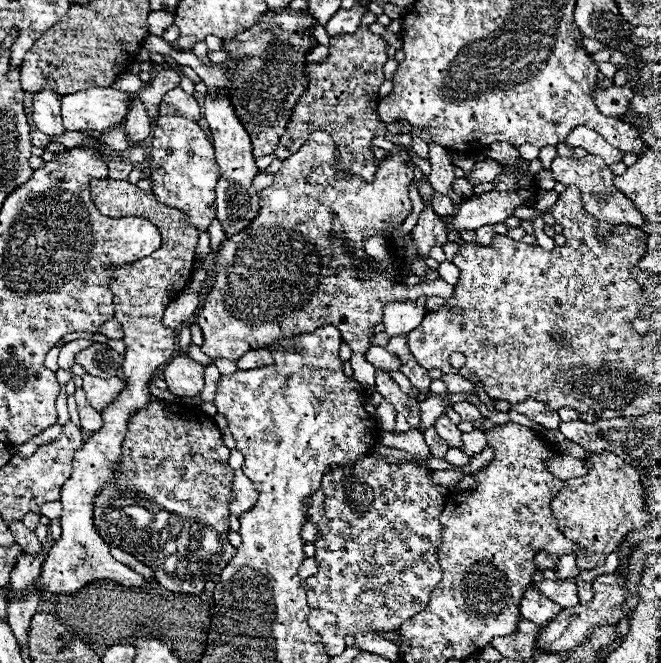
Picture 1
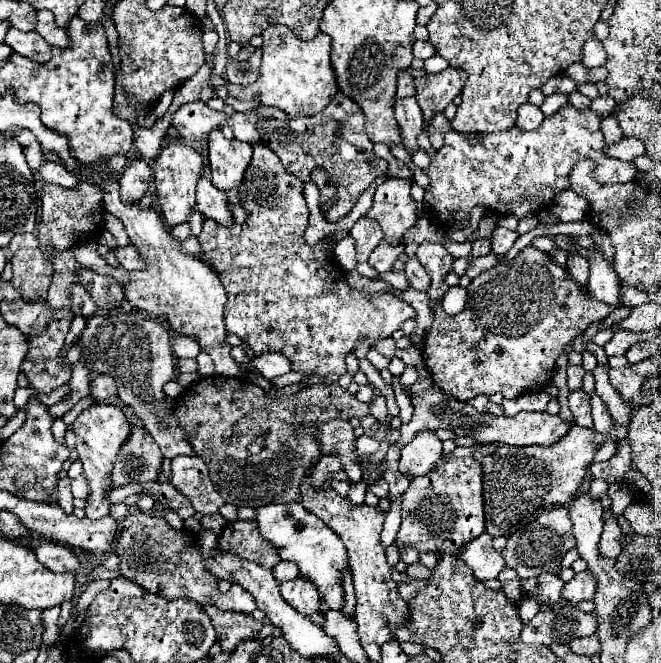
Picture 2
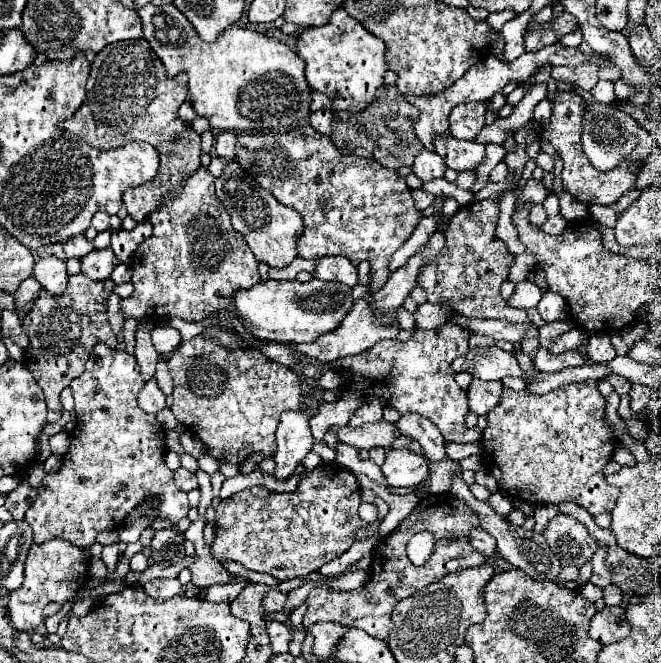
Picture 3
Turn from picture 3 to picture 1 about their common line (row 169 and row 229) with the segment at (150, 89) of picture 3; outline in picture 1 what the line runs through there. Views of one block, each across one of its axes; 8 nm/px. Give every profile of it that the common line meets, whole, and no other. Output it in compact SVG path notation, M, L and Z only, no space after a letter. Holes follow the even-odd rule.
M90 180L90 192L92 192L92 202L104 216L119 218L126 214L138 214L148 218L156 224L162 232L162 246L146 256L140 258L138 262L122 264L112 270L112 280L110 280L110 290L114 294L114 304L116 312L114 318L122 324L124 330L124 344L126 344L126 354L124 354L124 390L120 396L114 400L114 404L106 406L102 414L102 428L94 432L80 450L74 452L74 472L66 480L60 492L60 502L64 506L62 510L62 536L60 540L50 548L42 574L38 580L40 592L50 592L50 594L66 594L80 590L82 586L90 584L92 580L112 580L128 588L140 588L146 586L146 580L130 570L128 566L120 564L110 556L108 544L104 538L98 534L94 526L94 500L102 488L106 488L114 480L116 466L120 462L122 454L122 440L128 430L128 418L136 412L142 410L146 404L150 404L152 394L148 390L150 376L160 364L166 364L174 358L176 350L176 330L166 328L162 324L162 314L166 306L176 300L182 290L188 286L192 272L194 272L194 262L196 262L196 244L198 244L198 228L190 226L188 214L184 214L178 208L166 206L156 200L152 190L140 190L136 184L130 184L128 180Z

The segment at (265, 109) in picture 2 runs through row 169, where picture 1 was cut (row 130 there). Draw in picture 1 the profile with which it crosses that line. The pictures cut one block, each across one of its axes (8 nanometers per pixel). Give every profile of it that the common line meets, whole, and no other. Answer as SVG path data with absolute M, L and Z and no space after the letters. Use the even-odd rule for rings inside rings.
M360 26L356 34L338 34L330 38L330 54L322 64L306 64L306 92L292 110L288 128L274 150L276 158L288 158L298 150L314 130L324 130L332 136L338 150L338 170L344 174L374 180L376 164L372 154L372 138L386 136L386 124L378 116L378 88L384 82L382 66L388 60L386 42L372 34L368 26Z

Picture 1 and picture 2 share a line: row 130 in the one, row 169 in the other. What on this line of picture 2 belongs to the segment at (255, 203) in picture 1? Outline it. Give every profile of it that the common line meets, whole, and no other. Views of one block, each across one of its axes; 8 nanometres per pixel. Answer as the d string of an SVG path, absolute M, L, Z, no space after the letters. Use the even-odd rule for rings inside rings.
M214 130L208 138L212 184L222 190L238 190L244 172L252 160L252 146L240 140L226 140L222 130Z

